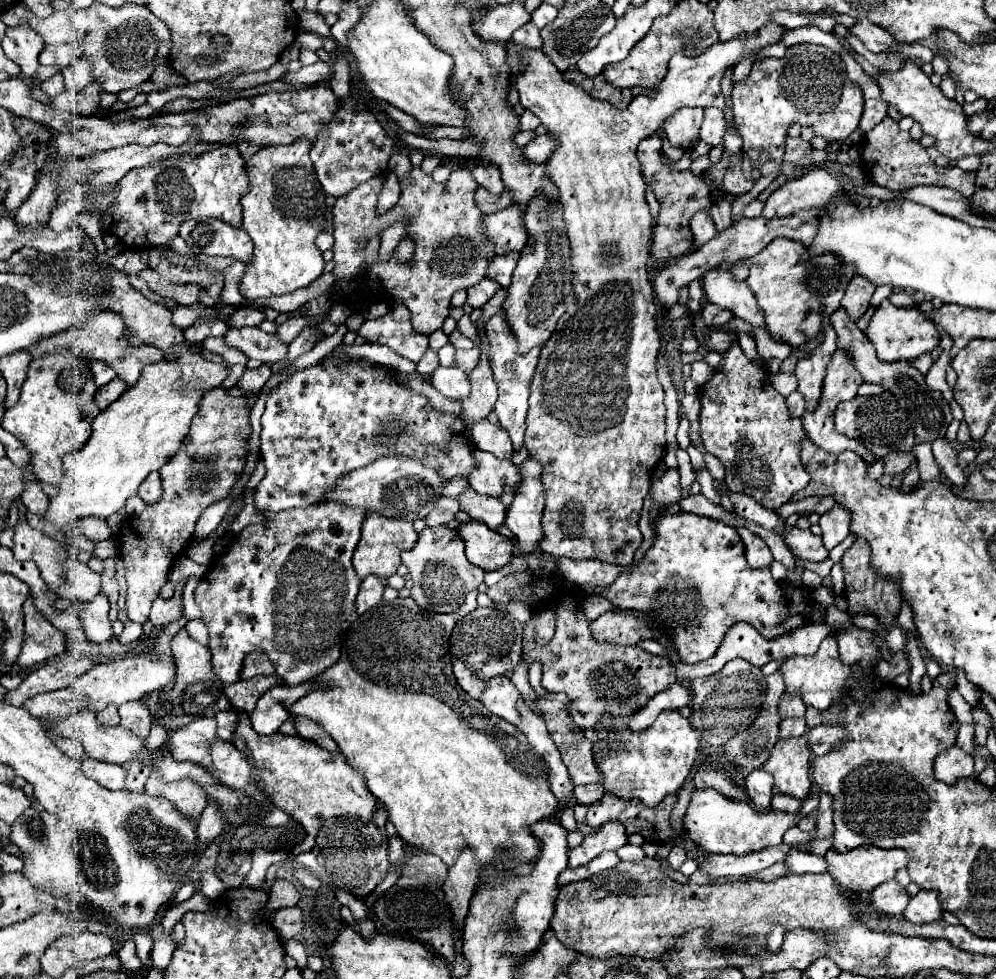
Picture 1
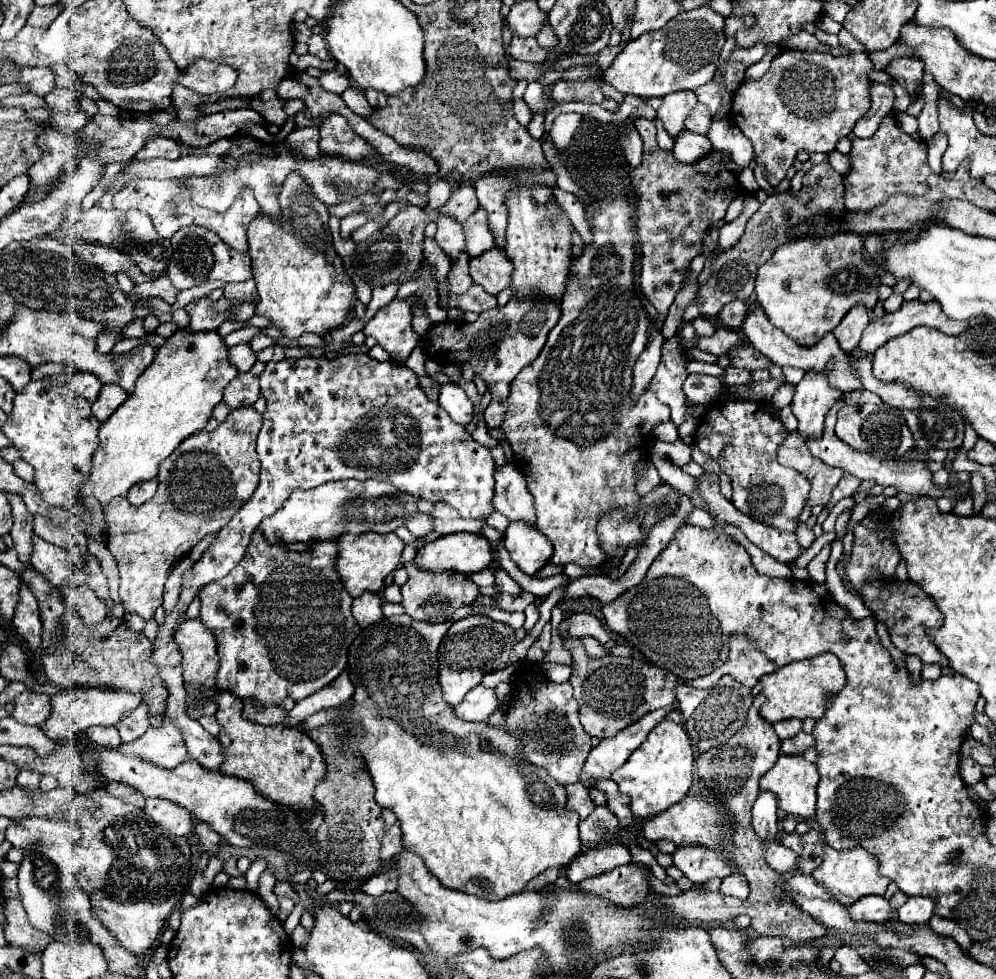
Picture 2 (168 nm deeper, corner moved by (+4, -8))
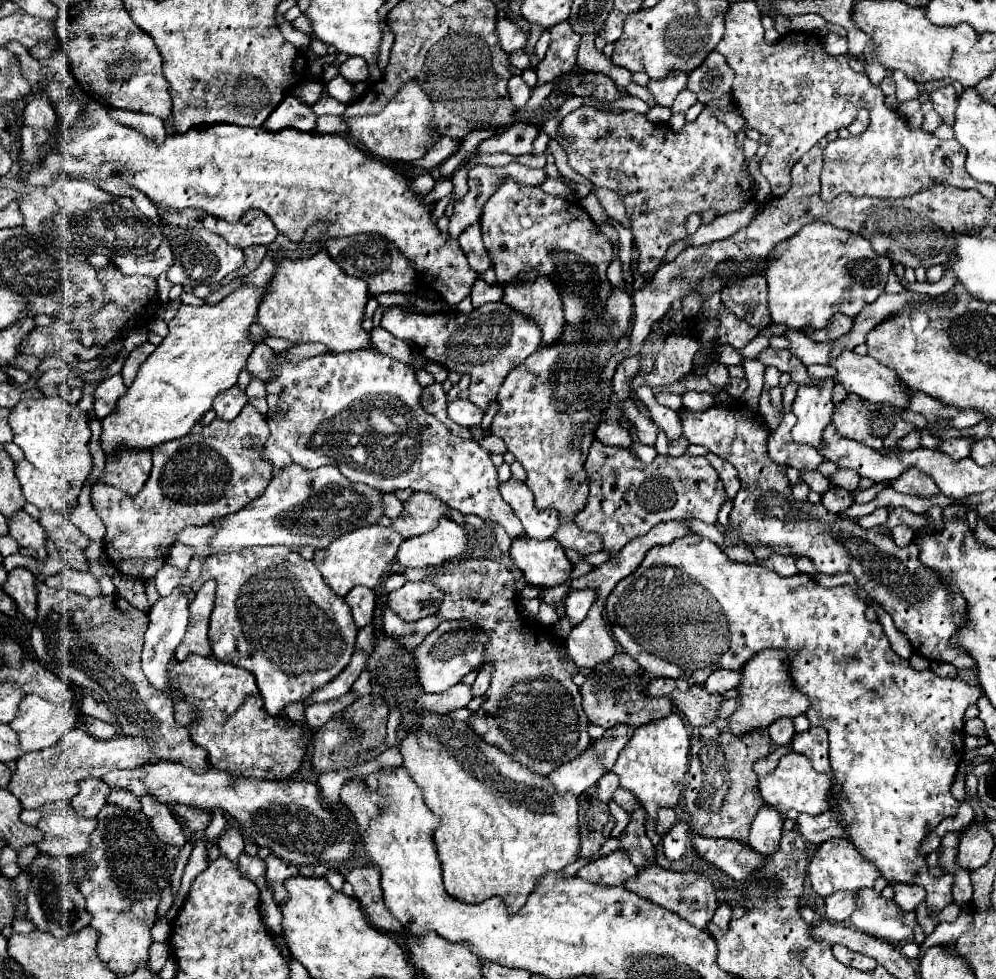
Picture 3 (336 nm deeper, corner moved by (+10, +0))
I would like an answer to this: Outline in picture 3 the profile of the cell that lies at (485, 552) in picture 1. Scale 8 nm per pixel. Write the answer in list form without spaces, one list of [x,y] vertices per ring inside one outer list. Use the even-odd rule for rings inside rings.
[[[442,518],[436,530],[408,538],[400,544],[396,560],[406,568],[440,566],[466,550],[466,532],[456,522]]]

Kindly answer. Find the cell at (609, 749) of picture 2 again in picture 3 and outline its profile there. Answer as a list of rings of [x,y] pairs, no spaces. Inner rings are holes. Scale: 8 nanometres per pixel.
[[[588,748],[578,760],[560,766],[558,770],[554,770],[554,774],[548,774],[550,782],[554,784],[560,796],[564,796],[566,792],[580,796],[586,788],[594,786],[602,776],[604,768],[598,756],[594,754],[594,748]]]

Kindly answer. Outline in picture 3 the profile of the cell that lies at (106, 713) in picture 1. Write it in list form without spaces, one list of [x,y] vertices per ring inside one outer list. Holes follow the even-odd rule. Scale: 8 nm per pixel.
[[[86,718],[84,722],[86,726],[86,732],[98,740],[110,740],[116,736],[116,730],[112,724],[104,722],[104,720],[98,720],[98,718]]]

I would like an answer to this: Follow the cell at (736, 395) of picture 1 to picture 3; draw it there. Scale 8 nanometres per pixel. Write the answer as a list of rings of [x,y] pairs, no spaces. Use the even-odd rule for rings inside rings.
[[[710,408],[706,412],[692,412],[688,418],[688,410],[686,410],[686,412],[682,412],[682,434],[692,444],[706,446],[710,452],[728,460],[738,470],[742,488],[734,498],[730,522],[724,532],[726,546],[744,544],[748,550],[754,550],[756,546],[770,546],[776,554],[782,554],[782,556],[810,558],[820,574],[852,572],[856,576],[858,586],[862,586],[872,600],[880,602],[880,606],[892,616],[896,628],[908,636],[908,640],[916,652],[920,652],[924,658],[932,660],[932,662],[948,662],[948,664],[954,664],[956,668],[974,668],[976,666],[974,658],[970,658],[970,654],[966,654],[966,650],[962,650],[960,646],[950,646],[952,634],[956,634],[960,630],[960,626],[968,620],[966,600],[962,598],[962,594],[952,594],[950,586],[946,586],[946,582],[942,582],[928,566],[922,566],[920,546],[910,542],[906,548],[898,548],[892,540],[892,534],[884,526],[874,526],[874,528],[866,530],[848,516],[842,518],[840,514],[820,512],[822,504],[812,506],[810,502],[794,500],[790,482],[786,478],[786,466],[780,466],[774,460],[770,460],[770,456],[766,452],[768,432],[754,418],[734,418],[732,414],[728,418],[718,408]]]

